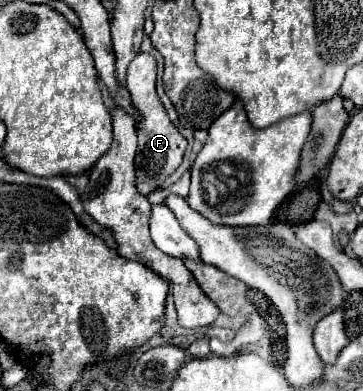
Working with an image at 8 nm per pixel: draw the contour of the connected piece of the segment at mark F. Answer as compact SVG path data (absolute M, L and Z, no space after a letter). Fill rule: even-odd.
M138 54L130 66L128 66L128 80L126 86L130 90L130 98L134 108L140 114L138 120L138 152L134 158L136 168L136 190L142 196L148 196L150 192L162 188L166 180L176 172L176 168L182 164L182 156L186 150L186 138L178 132L178 128L170 122L166 108L162 106L158 94L156 94L156 60L152 54Z

